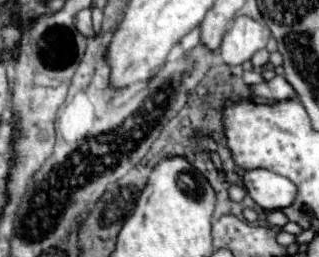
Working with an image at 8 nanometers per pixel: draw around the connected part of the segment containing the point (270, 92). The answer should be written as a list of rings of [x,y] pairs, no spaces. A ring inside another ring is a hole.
[[[277,75],[271,81],[263,81],[259,85],[253,85],[251,91],[257,97],[265,97],[265,99],[273,99],[273,101],[287,101],[287,99],[295,99],[297,97],[297,93],[291,87],[291,83],[281,75]]]

